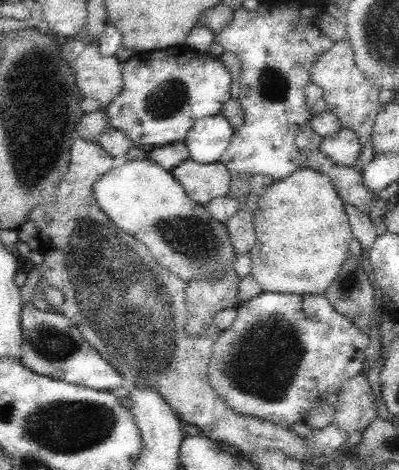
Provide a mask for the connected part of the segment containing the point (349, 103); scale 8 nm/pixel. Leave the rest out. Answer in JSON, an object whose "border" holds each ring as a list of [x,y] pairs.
{"border":[[[345,35],[342,41],[333,43],[333,46],[311,66],[310,81],[323,88],[323,99],[327,103],[327,109],[339,118],[342,127],[354,131],[364,146],[371,139],[376,115],[381,107],[378,98],[381,89],[372,79],[363,75],[354,59],[351,40]]]}

